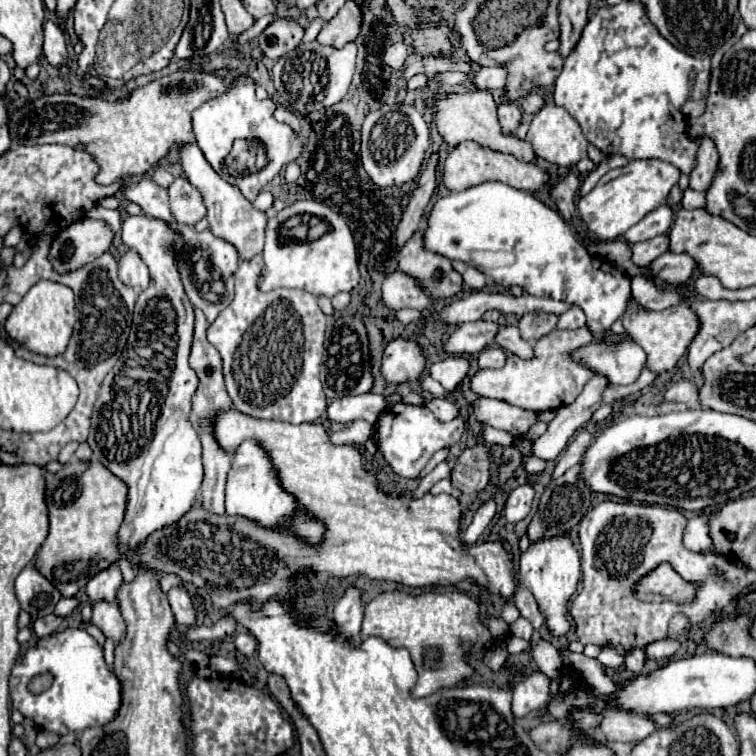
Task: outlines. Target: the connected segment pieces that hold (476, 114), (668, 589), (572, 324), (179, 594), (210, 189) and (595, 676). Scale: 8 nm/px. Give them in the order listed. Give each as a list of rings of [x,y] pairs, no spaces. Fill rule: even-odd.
[[[470,91],[470,93],[440,93],[438,95],[438,109],[436,109],[436,125],[442,135],[442,139],[450,145],[456,147],[462,141],[476,141],[484,147],[490,147],[500,153],[510,153],[520,161],[534,163],[536,165],[536,155],[532,151],[532,145],[526,139],[516,137],[516,133],[502,133],[502,127],[496,117],[496,103],[492,99],[490,91]]]
[[[660,563],[656,569],[644,573],[632,587],[640,601],[672,601],[692,603],[698,587],[684,581],[670,563]]]
[[[572,307],[558,317],[558,329],[580,329],[584,325],[586,325],[586,317],[580,307]]]
[[[174,587],[168,591],[168,601],[172,605],[172,611],[176,615],[176,621],[180,625],[186,625],[186,627],[192,627],[196,625],[196,607],[194,607],[194,601],[190,597],[190,593],[186,589],[180,589],[180,587]]]
[[[180,145],[180,159],[182,159],[182,171],[186,173],[188,181],[200,189],[200,193],[204,195],[204,203],[208,207],[208,221],[210,221],[210,231],[228,241],[230,245],[236,247],[240,259],[248,261],[256,255],[262,253],[264,249],[264,231],[266,231],[266,213],[256,209],[234,185],[226,183],[206,161],[206,157],[202,155],[202,151],[198,149],[198,145]]]
[[[568,647],[560,649],[560,657],[562,657],[564,663],[576,667],[578,673],[584,675],[584,681],[594,685],[602,697],[608,697],[608,693],[612,693],[614,681],[608,675],[608,669],[598,659],[590,659],[583,653],[568,651]]]

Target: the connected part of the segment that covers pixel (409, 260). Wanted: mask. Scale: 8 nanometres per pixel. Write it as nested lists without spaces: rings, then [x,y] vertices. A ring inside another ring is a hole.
[[[420,227],[400,249],[400,271],[416,277],[432,299],[448,299],[462,291],[462,275],[450,265],[450,259],[424,247],[424,227]]]

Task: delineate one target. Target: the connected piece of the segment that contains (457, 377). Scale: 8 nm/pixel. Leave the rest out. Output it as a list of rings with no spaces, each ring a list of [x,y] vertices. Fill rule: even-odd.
[[[448,355],[430,367],[430,377],[440,381],[444,389],[454,391],[456,385],[468,375],[470,361],[464,355]]]

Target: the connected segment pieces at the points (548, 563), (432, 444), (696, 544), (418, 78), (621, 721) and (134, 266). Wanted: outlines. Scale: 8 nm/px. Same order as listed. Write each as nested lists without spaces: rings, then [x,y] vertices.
[[[560,533],[556,537],[540,537],[540,539],[532,541],[530,547],[520,555],[518,569],[520,569],[520,581],[536,597],[536,601],[546,617],[548,629],[556,637],[566,635],[572,628],[572,624],[564,617],[566,603],[568,603],[570,595],[576,591],[576,583],[580,577],[580,553],[576,551],[572,537],[568,537],[568,533]]]
[[[396,403],[390,409],[386,409],[378,423],[374,437],[378,441],[378,449],[382,451],[384,459],[390,463],[394,473],[400,477],[418,477],[428,459],[442,447],[450,447],[460,441],[462,433],[466,429],[466,421],[462,415],[454,417],[452,421],[440,421],[434,417],[434,413],[420,405],[408,405],[408,403]]]
[[[702,513],[696,517],[688,519],[688,529],[684,535],[684,545],[692,551],[708,551],[712,549],[712,539],[710,539],[710,519],[716,513]]]
[[[418,73],[418,75],[414,75],[412,79],[408,80],[407,89],[424,89],[424,87],[428,87],[428,85],[430,85],[430,79],[432,79],[432,75],[430,75],[430,73]]]
[[[604,713],[600,733],[608,741],[642,741],[656,731],[656,725],[650,717],[636,717],[632,713]]]
[[[128,249],[120,261],[118,261],[118,267],[120,267],[120,279],[126,283],[126,285],[132,285],[134,289],[142,291],[148,287],[148,267],[142,263],[140,255],[134,251],[134,249]]]

